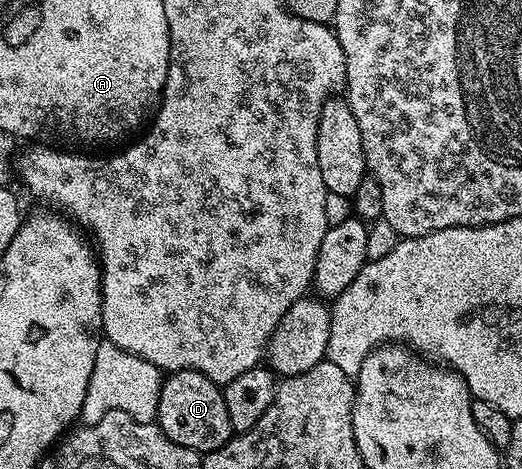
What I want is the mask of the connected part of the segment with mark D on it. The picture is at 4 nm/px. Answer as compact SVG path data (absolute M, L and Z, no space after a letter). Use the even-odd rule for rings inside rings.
M174 371L165 378L156 419L170 441L201 453L226 445L234 434L223 390L197 371Z

